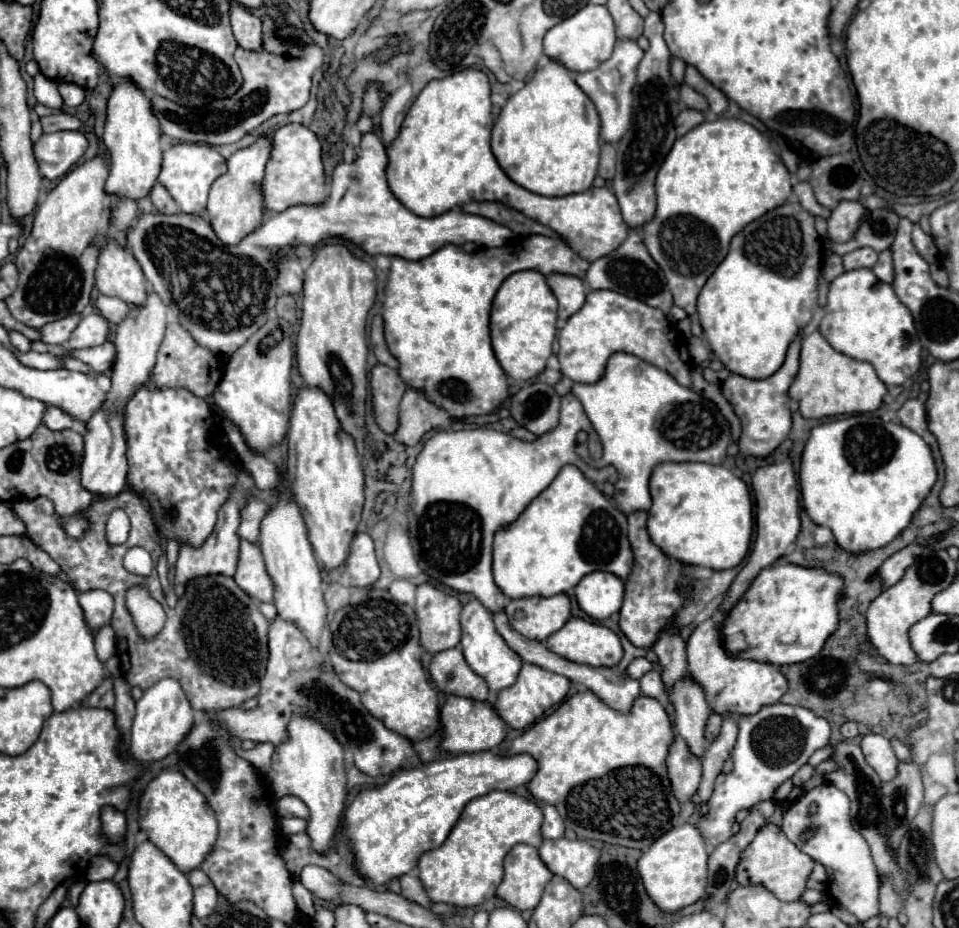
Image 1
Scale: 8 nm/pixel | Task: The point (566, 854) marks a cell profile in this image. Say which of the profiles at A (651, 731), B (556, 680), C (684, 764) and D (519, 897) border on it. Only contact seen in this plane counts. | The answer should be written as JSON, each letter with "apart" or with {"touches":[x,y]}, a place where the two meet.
{"A":{"touches":[583,839]},"B":"apart","C":"apart","D":{"touches":[544,862]}}

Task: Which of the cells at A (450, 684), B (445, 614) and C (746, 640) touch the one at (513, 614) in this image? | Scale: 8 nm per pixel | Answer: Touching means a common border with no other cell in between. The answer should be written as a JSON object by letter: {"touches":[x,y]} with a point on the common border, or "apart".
{"A":"apart","B":"apart","C":"apart"}

